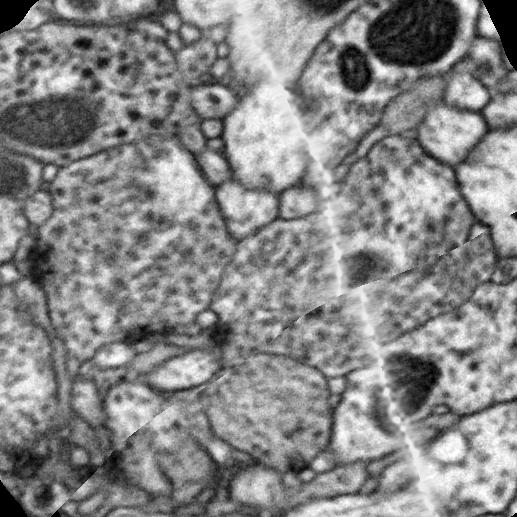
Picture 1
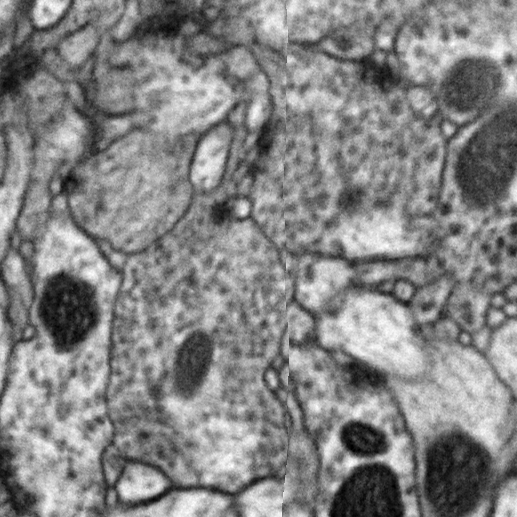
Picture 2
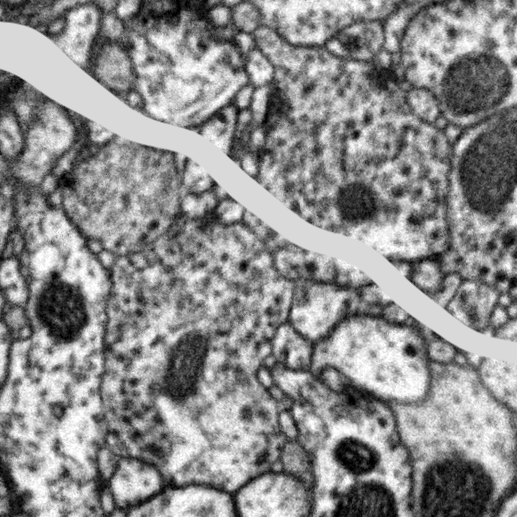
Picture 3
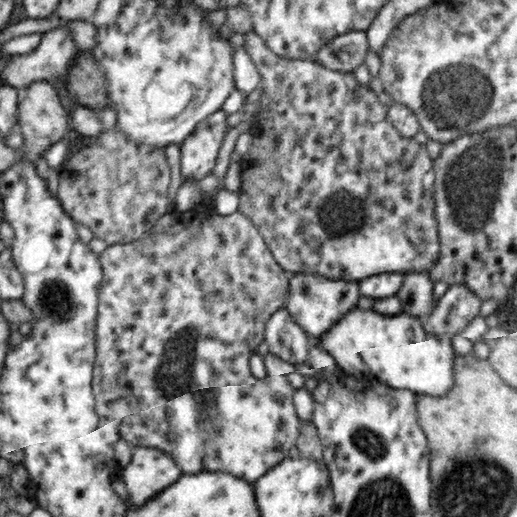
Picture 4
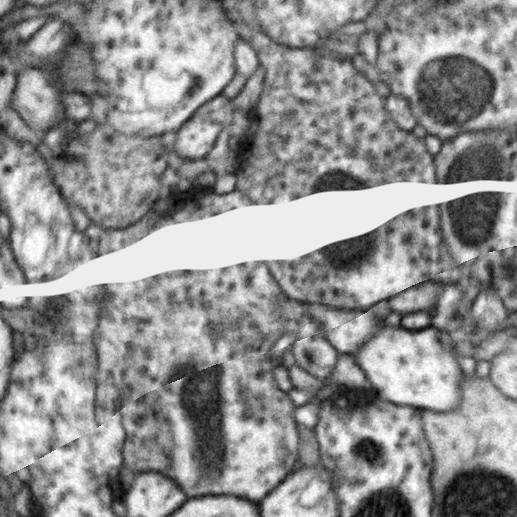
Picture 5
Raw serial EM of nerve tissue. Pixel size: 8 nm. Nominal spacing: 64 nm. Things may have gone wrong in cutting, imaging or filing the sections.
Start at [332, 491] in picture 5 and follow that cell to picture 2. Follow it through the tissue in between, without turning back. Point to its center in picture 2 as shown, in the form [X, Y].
[271, 506]

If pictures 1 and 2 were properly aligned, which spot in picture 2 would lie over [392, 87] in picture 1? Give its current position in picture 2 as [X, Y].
[330, 463]

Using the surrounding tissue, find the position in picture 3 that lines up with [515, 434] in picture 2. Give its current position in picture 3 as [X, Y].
[511, 452]

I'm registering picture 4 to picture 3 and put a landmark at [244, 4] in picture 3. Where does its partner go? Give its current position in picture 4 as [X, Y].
[231, 9]

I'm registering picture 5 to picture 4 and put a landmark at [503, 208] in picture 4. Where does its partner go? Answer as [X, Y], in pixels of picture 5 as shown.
[505, 217]

